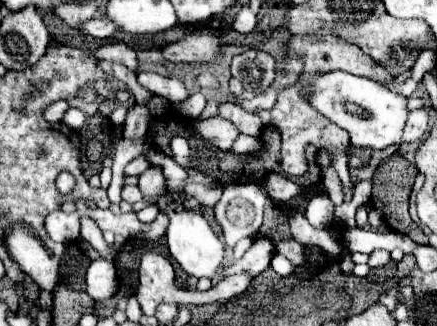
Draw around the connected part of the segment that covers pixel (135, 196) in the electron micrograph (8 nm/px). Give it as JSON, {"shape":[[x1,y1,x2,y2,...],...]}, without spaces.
{"shape":[[125,184,123,190,121,190,121,196,123,196,123,200,129,202,129,204,135,204,135,202,139,202,139,200,143,198,143,196,141,196,141,190,139,190,135,184]]}

